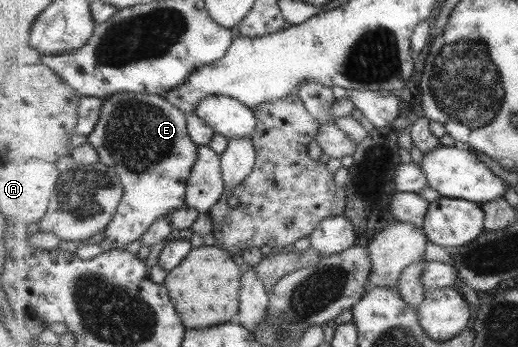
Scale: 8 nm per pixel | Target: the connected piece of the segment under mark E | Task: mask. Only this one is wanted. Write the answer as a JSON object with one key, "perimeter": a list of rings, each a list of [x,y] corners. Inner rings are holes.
{"perimeter":[[[126,92],[105,98],[101,120],[88,136],[88,142],[99,152],[101,162],[113,166],[121,176],[125,195],[119,203],[117,214],[105,229],[105,239],[100,243],[102,252],[123,249],[127,244],[141,240],[159,218],[170,215],[186,204],[189,177],[199,158],[198,144],[190,136],[186,115],[162,95]]]}

